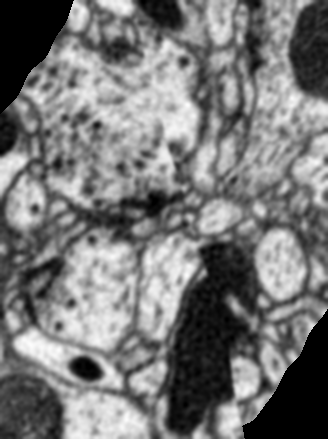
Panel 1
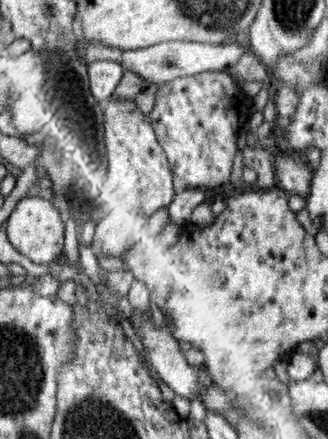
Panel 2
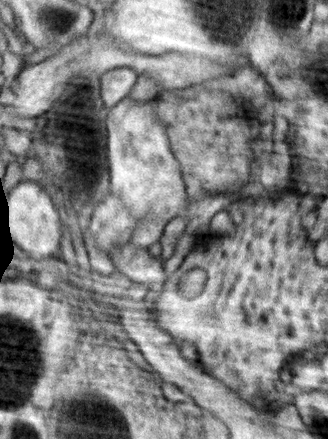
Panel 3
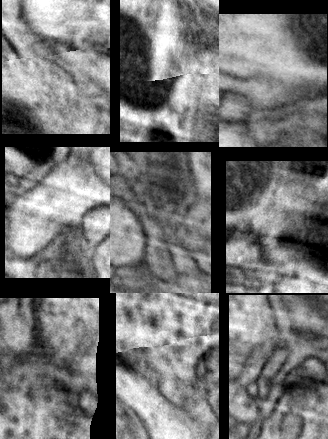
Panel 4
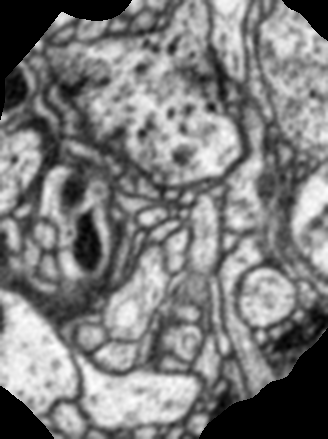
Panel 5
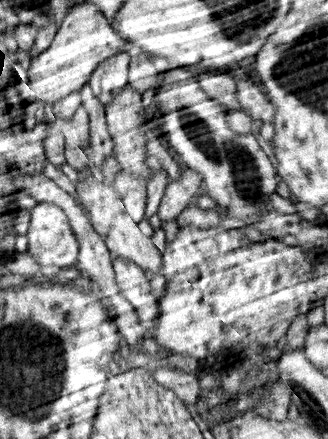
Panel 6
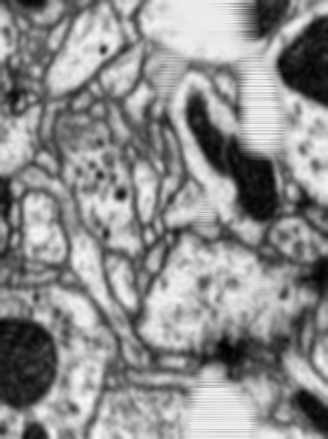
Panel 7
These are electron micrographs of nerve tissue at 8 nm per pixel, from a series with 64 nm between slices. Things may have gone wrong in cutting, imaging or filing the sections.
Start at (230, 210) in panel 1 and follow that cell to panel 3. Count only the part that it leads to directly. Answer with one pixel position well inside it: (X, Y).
(111, 223)

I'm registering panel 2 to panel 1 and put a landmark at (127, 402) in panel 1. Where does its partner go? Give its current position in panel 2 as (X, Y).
(109, 48)

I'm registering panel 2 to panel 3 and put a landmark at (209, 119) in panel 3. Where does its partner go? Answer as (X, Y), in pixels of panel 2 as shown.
(196, 110)

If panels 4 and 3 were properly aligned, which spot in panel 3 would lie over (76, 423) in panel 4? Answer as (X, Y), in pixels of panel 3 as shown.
(308, 272)

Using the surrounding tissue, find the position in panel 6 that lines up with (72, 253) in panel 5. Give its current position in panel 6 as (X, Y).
(206, 123)

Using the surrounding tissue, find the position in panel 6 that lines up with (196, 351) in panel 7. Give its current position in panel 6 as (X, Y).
(197, 358)

